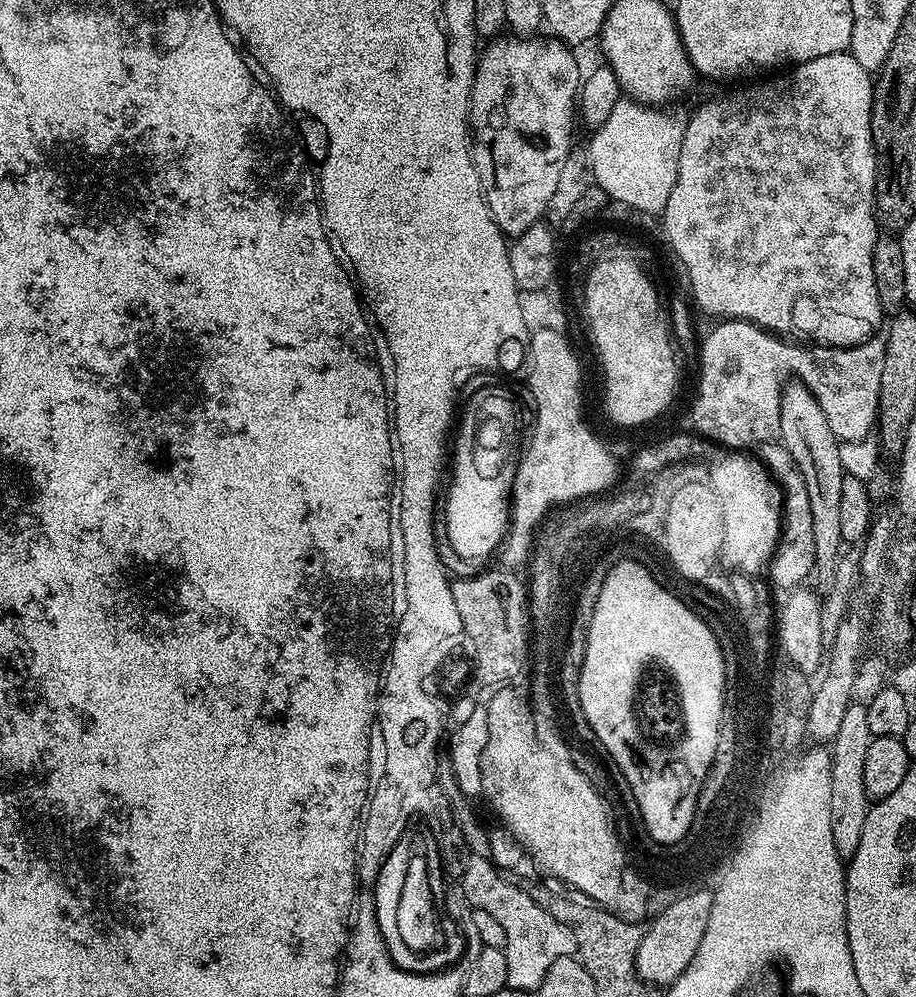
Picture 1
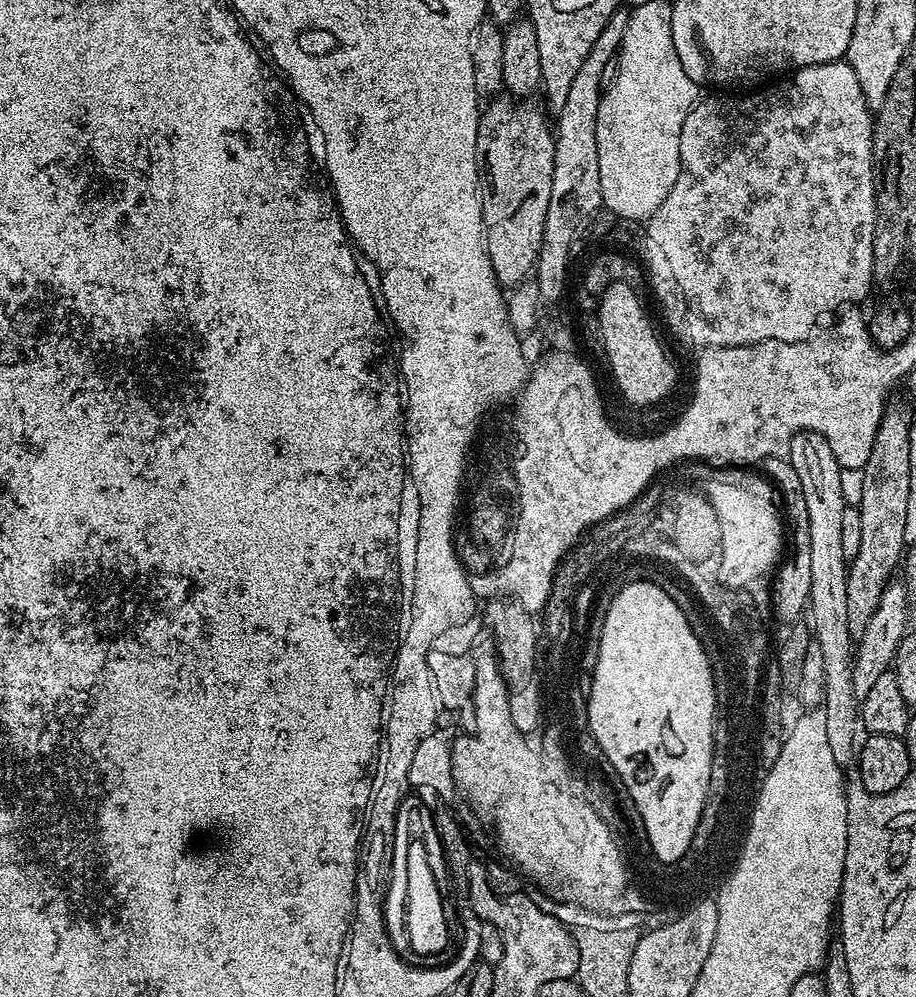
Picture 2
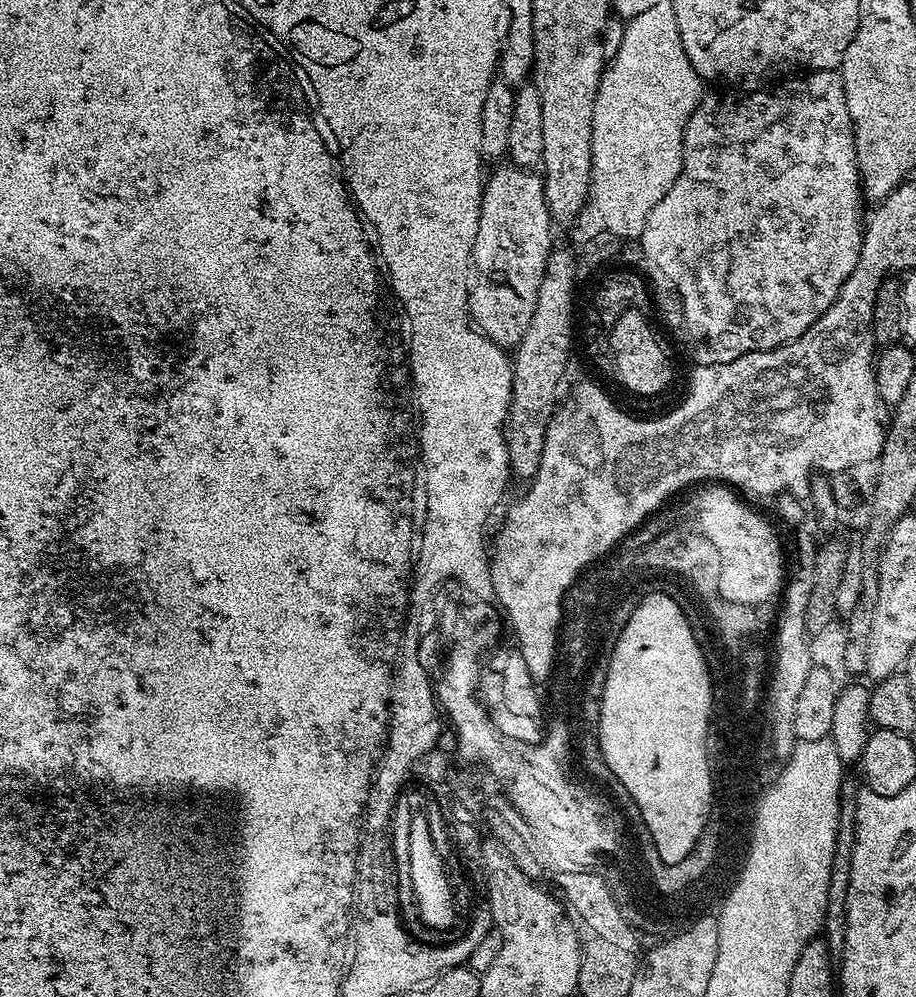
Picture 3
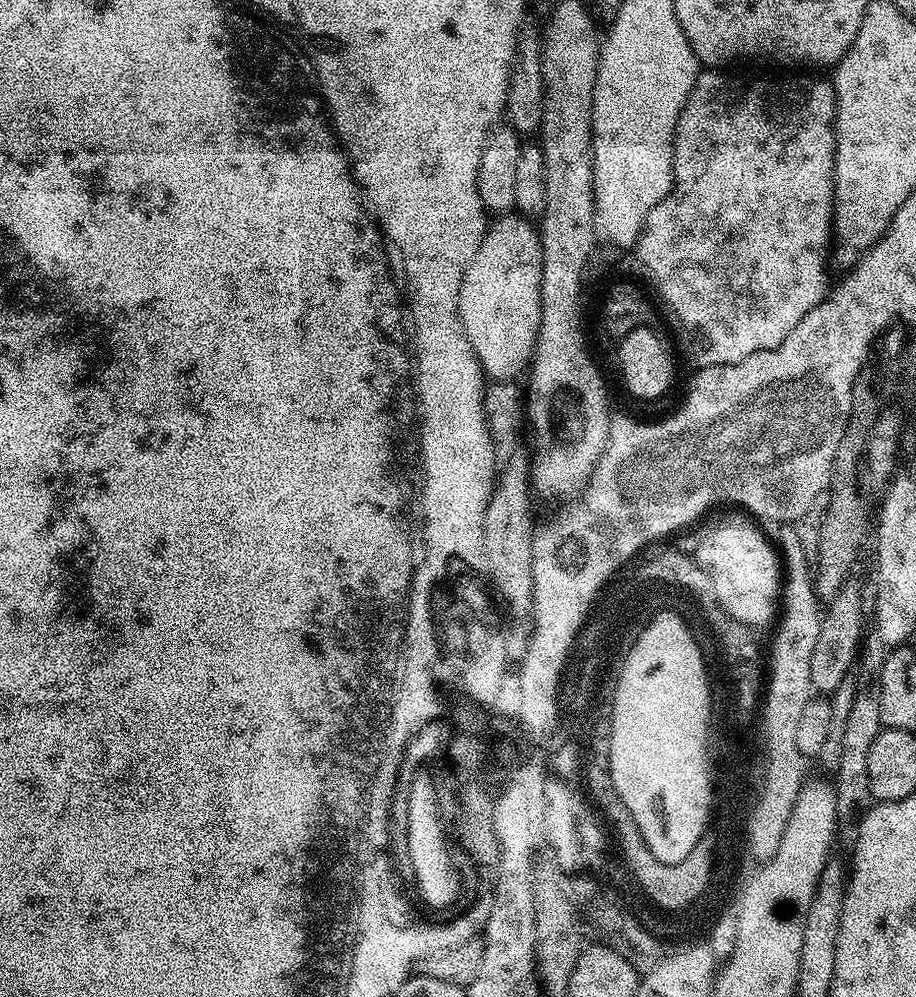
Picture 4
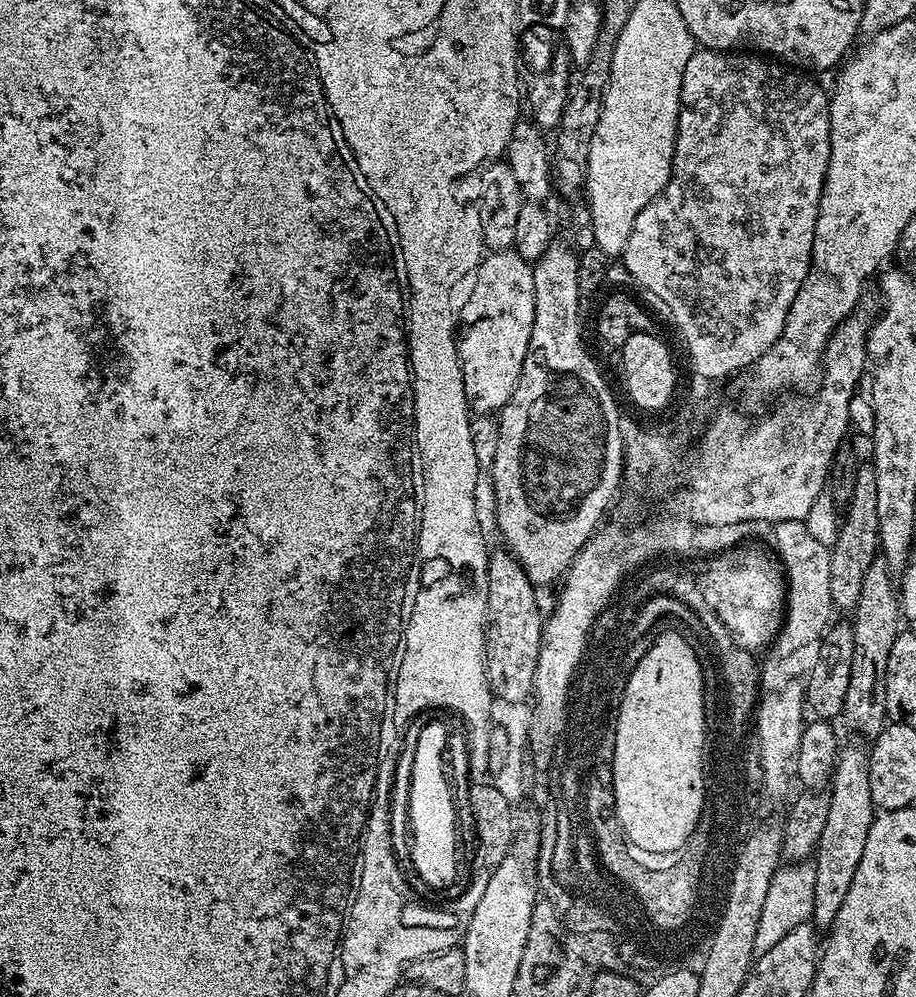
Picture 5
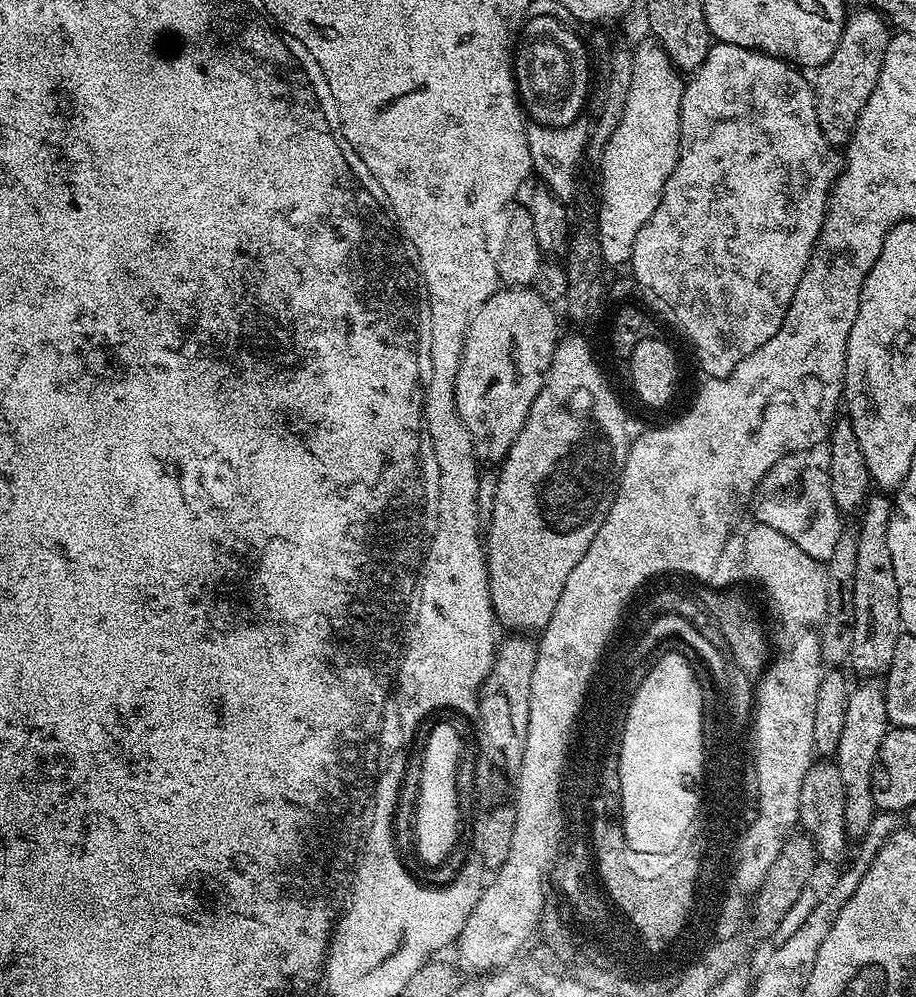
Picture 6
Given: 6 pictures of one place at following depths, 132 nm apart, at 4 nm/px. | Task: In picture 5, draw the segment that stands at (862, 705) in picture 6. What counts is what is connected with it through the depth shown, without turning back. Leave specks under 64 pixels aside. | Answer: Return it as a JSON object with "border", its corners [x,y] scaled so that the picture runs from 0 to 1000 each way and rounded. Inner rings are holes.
{"border":[[[918,745],[913,755],[913,770],[908,773],[906,816],[897,841],[889,856],[891,876],[889,877],[889,913],[885,926],[891,929],[907,929],[919,913],[919,904],[928,893],[928,885],[941,865],[941,852],[945,850],[945,837],[950,837],[954,807],[950,800],[950,780],[948,779],[949,751],[939,746]]]}

